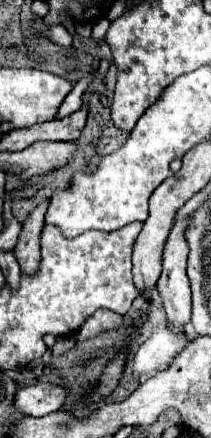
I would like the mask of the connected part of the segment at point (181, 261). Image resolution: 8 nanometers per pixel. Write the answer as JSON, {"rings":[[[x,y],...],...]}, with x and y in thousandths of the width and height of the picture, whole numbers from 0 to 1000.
{"rings":[[[896,498],[829,502],[773,571],[773,621],[744,639],[801,740],[829,753],[867,749],[905,731],[905,658],[886,635],[896,557],[877,548],[886,521]]]}

